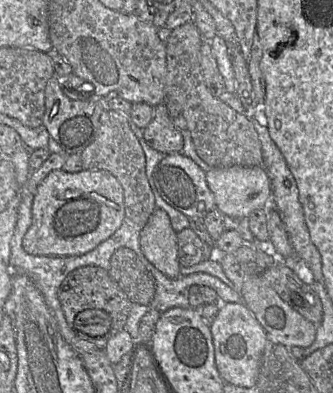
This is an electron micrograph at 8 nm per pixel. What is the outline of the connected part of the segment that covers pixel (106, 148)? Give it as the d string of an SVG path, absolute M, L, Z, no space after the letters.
M104 110L100 115L100 126L96 138L80 153L80 157L83 170L106 170L116 177L124 192L125 216L142 230L157 207L146 177L145 154L137 137L130 129L127 117L118 111Z

